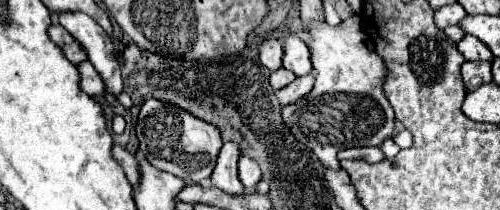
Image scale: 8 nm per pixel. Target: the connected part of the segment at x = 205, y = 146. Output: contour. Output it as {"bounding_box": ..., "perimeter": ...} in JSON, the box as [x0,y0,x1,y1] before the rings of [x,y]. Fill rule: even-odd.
{"bounding_box":[136,98,222,184],"perimeter":[[[154,98],[142,104],[142,110],[136,122],[136,134],[140,140],[140,152],[144,154],[144,158],[158,170],[184,178],[186,184],[196,184],[204,178],[210,178],[216,164],[216,156],[222,148],[218,128],[190,116],[188,112],[176,106],[162,104]]]}

